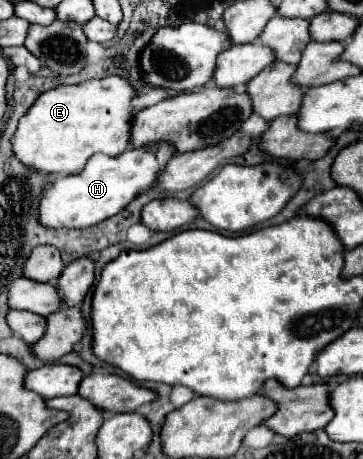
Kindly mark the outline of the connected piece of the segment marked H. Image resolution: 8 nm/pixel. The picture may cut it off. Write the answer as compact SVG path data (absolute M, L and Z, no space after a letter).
M157 143L143 149L127 149L117 157L97 153L81 173L65 177L61 175L43 189L37 205L39 223L51 229L87 229L105 221L107 217L113 217L127 207L139 189L149 189L155 183L157 173L167 165L171 153L173 151L167 143Z

